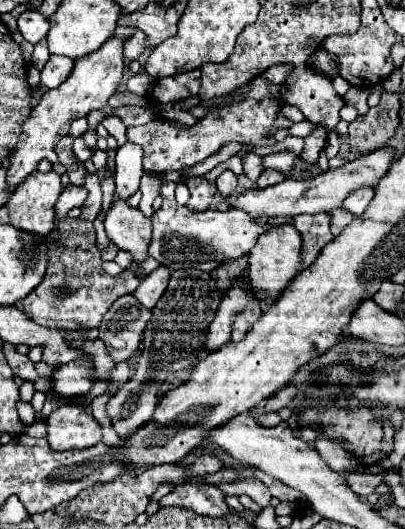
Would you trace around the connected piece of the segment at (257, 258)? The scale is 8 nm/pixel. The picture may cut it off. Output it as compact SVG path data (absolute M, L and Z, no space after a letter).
M292 223L274 225L258 237L258 243L250 251L250 267L248 267L248 279L258 299L268 299L268 301L276 299L288 287L288 283L302 271L300 243L302 243L302 237L298 235Z

